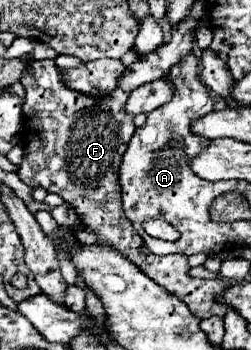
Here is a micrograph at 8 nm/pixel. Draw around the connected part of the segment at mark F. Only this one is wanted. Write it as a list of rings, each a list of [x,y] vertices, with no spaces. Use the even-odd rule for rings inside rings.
[[[193,16],[185,18],[183,24],[179,22],[177,28],[173,28],[173,38],[169,44],[163,44],[161,46],[161,56],[157,52],[151,52],[147,54],[145,58],[137,60],[133,66],[129,66],[129,70],[125,72],[125,76],[121,78],[121,84],[117,90],[113,90],[111,96],[103,96],[103,98],[91,98],[91,96],[85,96],[85,94],[79,94],[75,90],[69,90],[67,86],[63,86],[63,80],[61,80],[61,70],[55,66],[53,60],[41,60],[41,62],[31,62],[27,66],[27,70],[23,72],[23,78],[19,80],[25,88],[25,102],[23,102],[23,136],[21,136],[21,142],[23,142],[23,150],[25,150],[25,156],[23,156],[23,162],[17,170],[17,176],[29,186],[29,188],[45,188],[47,192],[55,192],[59,194],[67,204],[71,204],[83,226],[91,232],[95,232],[99,236],[99,242],[101,244],[107,244],[115,250],[119,250],[123,256],[127,256],[139,270],[143,270],[143,274],[147,274],[153,282],[157,282],[159,286],[163,286],[167,292],[175,294],[181,302],[187,304],[187,308],[199,318],[199,320],[205,320],[205,318],[211,318],[211,316],[225,316],[227,314],[227,306],[225,304],[217,304],[215,302],[215,296],[217,294],[223,294],[225,290],[225,284],[211,284],[203,278],[191,278],[187,274],[189,270],[189,264],[187,264],[187,256],[183,254],[169,254],[169,256],[155,256],[151,254],[141,236],[135,232],[135,228],[131,226],[131,222],[127,222],[127,216],[123,214],[123,206],[121,206],[121,186],[119,186],[119,164],[121,164],[121,158],[127,150],[127,144],[135,132],[135,126],[133,126],[133,118],[131,114],[125,112],[125,102],[129,98],[129,94],[143,86],[145,82],[153,82],[153,80],[159,80],[163,78],[171,66],[175,62],[179,62],[183,56],[187,56],[191,52],[191,44],[195,40],[195,30],[199,28],[199,20],[195,20]]]

